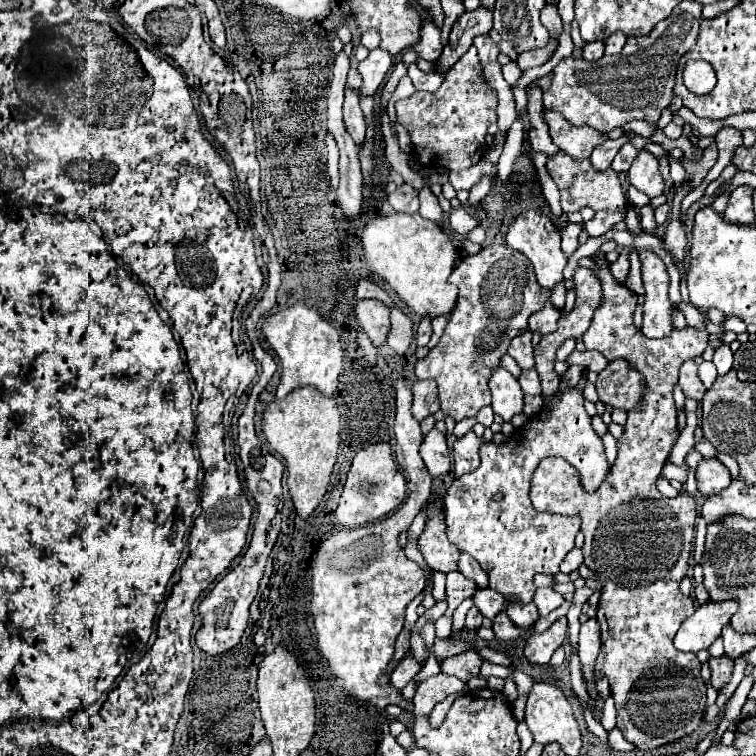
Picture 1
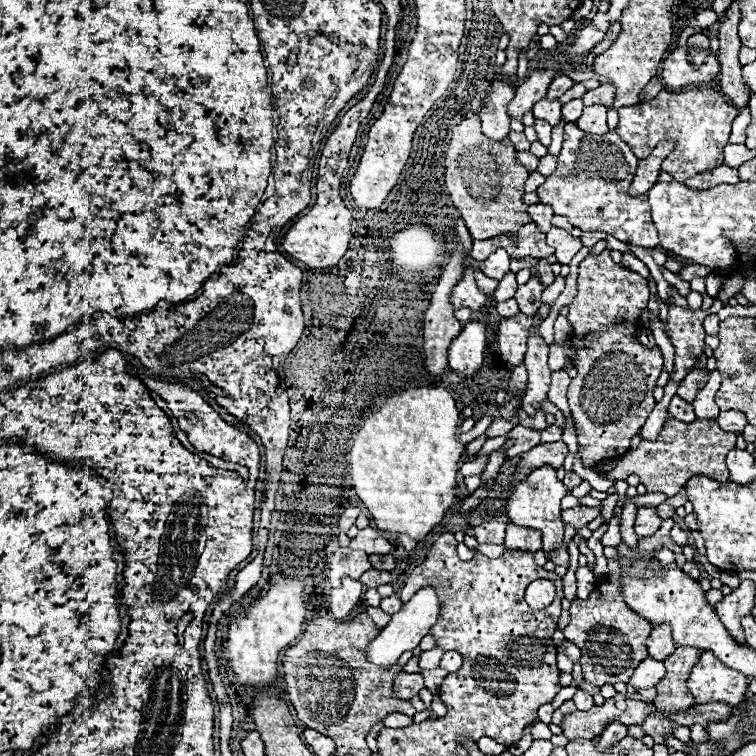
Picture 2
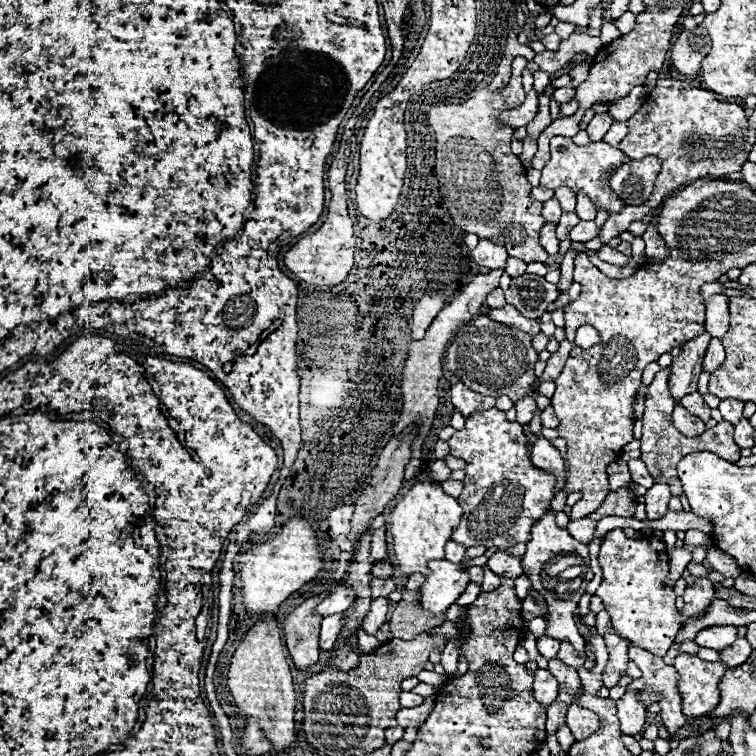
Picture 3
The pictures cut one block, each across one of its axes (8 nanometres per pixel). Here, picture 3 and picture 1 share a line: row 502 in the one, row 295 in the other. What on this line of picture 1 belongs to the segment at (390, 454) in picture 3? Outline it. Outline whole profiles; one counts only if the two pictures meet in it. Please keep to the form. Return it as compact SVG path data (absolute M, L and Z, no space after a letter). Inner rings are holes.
M366 278L358 280L358 284L356 284L356 298L376 298L376 300L384 302L386 306L392 306L392 298L380 286L376 286L374 282L370 282Z

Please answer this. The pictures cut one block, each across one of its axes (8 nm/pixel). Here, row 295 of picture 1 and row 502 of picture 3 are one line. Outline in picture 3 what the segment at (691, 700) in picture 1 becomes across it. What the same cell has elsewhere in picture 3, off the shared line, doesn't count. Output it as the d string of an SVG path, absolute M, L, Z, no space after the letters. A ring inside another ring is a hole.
M632 484L620 488L618 492L610 492L606 496L606 500L602 502L602 506L596 512L592 512L588 518L602 520L606 516L624 516L624 518L634 516L634 510L636 510L636 494L630 488L632 488Z

